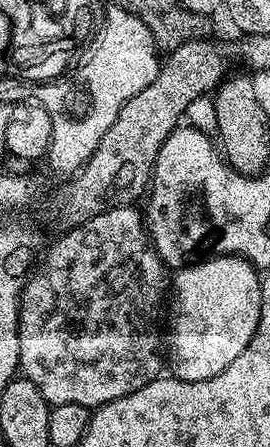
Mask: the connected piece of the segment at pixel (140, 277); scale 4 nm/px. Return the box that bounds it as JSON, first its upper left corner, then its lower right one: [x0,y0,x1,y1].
[18,206,170,410]

